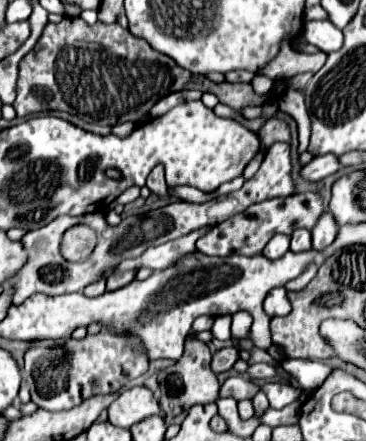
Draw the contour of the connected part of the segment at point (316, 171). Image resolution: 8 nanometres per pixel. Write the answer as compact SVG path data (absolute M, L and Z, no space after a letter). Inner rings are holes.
M336 154L316 156L310 164L306 164L306 166L302 168L302 176L304 176L306 180L316 182L316 180L322 180L322 178L326 178L326 176L330 176L330 174L336 174L338 170L344 168L342 164L338 164L338 158L340 158L340 156L336 156Z

